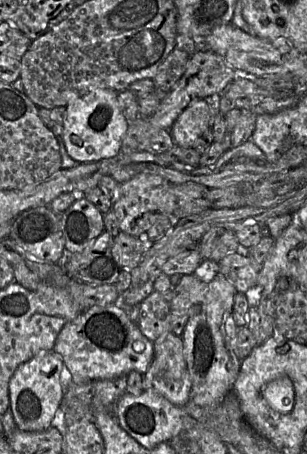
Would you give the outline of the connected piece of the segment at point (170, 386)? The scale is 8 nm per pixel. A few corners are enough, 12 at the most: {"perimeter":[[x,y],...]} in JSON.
{"perimeter":[[182,337],[153,342],[143,391],[176,406],[189,402],[191,379]]}

